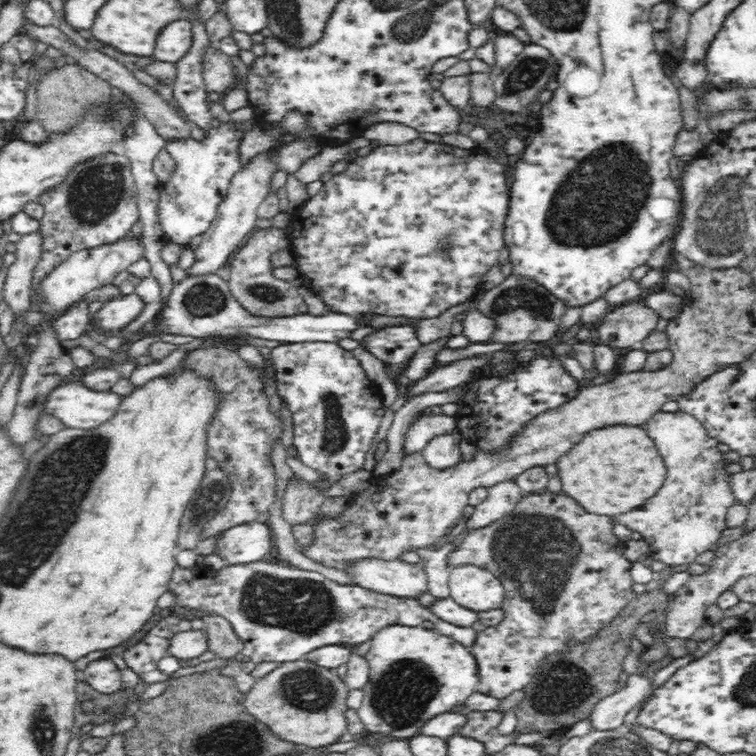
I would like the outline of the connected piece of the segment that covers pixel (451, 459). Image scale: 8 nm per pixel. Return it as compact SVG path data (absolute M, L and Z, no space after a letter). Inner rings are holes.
M452 432L448 436L440 436L436 440L430 440L430 444L422 452L425 463L430 468L442 472L454 470L462 462L458 447L460 440L461 436L457 432Z

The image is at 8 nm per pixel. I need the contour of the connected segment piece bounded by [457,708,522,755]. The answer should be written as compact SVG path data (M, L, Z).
M466 708L464 712L468 715L468 724L458 732L457 736L482 742L489 755L497 754L508 746L517 744L522 737L522 732L518 728L506 734L498 730L504 716L501 711L479 711Z

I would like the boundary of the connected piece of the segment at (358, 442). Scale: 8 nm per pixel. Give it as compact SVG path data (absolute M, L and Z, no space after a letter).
M330 342L286 343L271 348L269 358L276 369L278 395L286 399L292 413L293 444L298 458L306 466L329 476L332 482L338 482L346 474L363 468L364 456L378 432L386 408L379 390L366 376L352 351Z

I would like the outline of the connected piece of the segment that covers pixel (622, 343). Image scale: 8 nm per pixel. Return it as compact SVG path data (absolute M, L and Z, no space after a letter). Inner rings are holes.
M642 302L609 308L608 314L598 324L598 344L617 346L618 348L637 348L657 326L659 317L656 312L642 306Z

